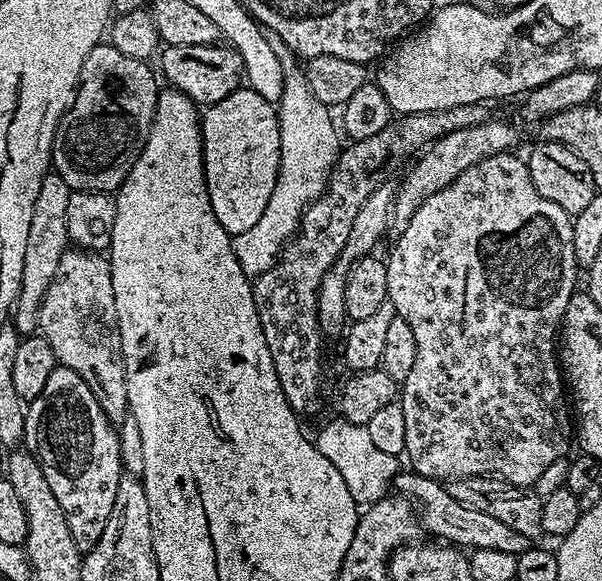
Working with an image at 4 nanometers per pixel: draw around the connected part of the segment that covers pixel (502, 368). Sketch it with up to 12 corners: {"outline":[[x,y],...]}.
{"outline":[[516,153],[386,255],[407,466],[531,488],[574,423],[572,220]]}

